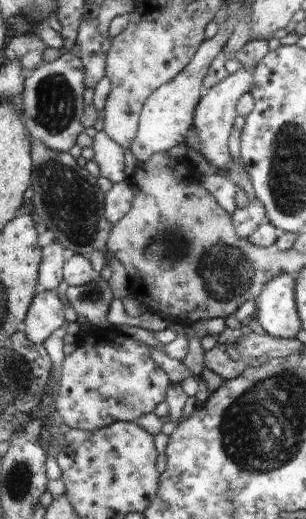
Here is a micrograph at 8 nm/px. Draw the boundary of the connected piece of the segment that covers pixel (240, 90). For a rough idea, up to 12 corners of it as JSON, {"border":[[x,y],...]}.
{"border":[[239,67],[205,91],[195,111],[203,159],[229,169],[237,101],[253,87]]}

